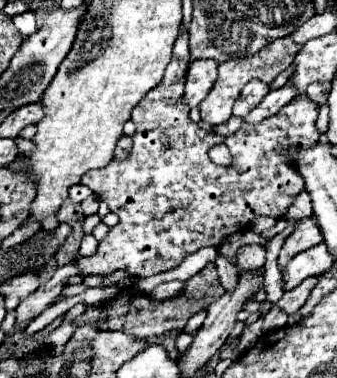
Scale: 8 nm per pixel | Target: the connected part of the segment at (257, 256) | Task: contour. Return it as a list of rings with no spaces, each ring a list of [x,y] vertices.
[[[243,245],[237,249],[237,263],[241,269],[253,269],[265,265],[265,247],[263,245]]]

